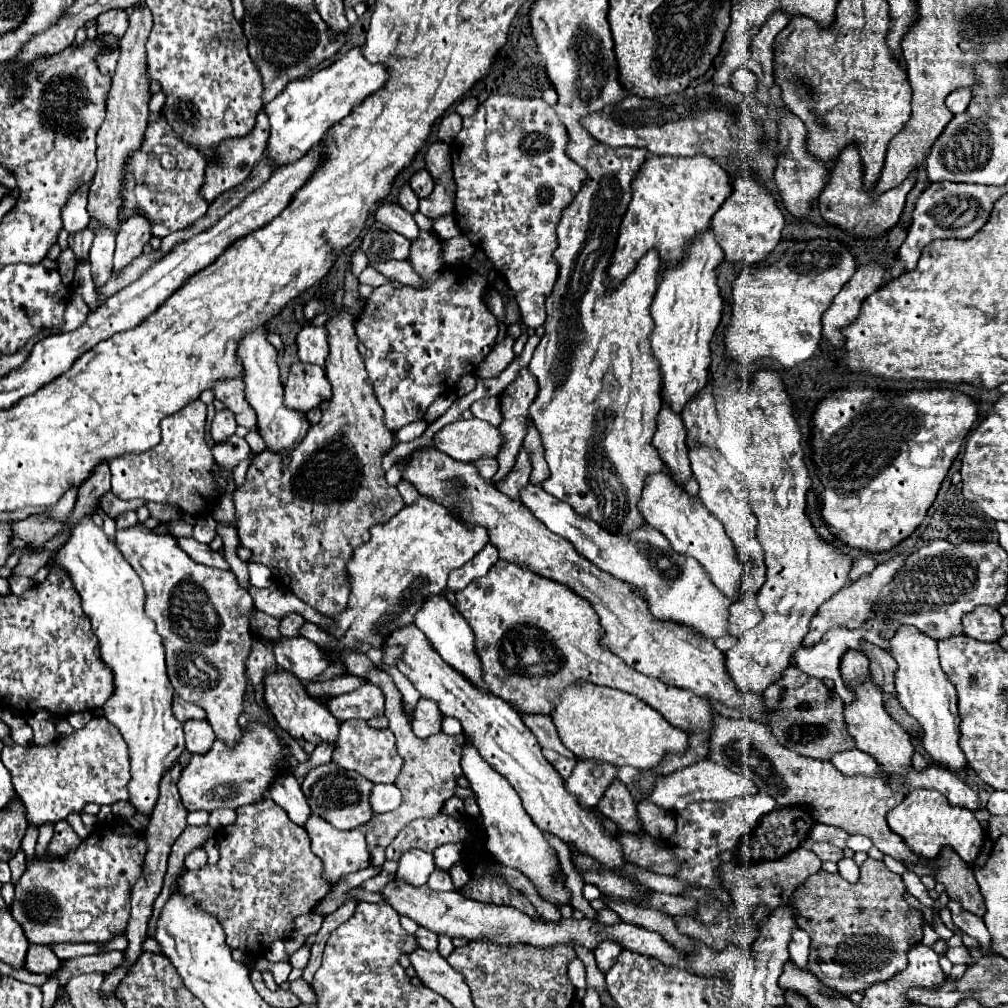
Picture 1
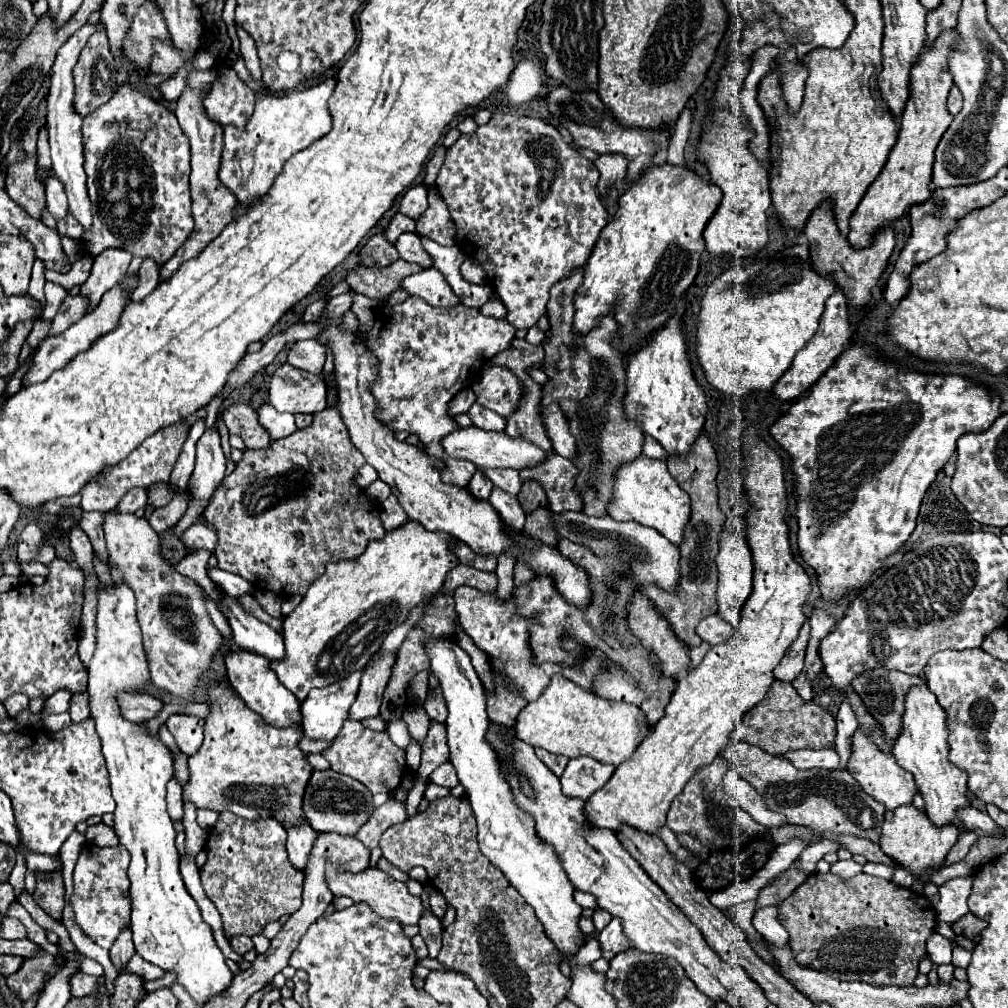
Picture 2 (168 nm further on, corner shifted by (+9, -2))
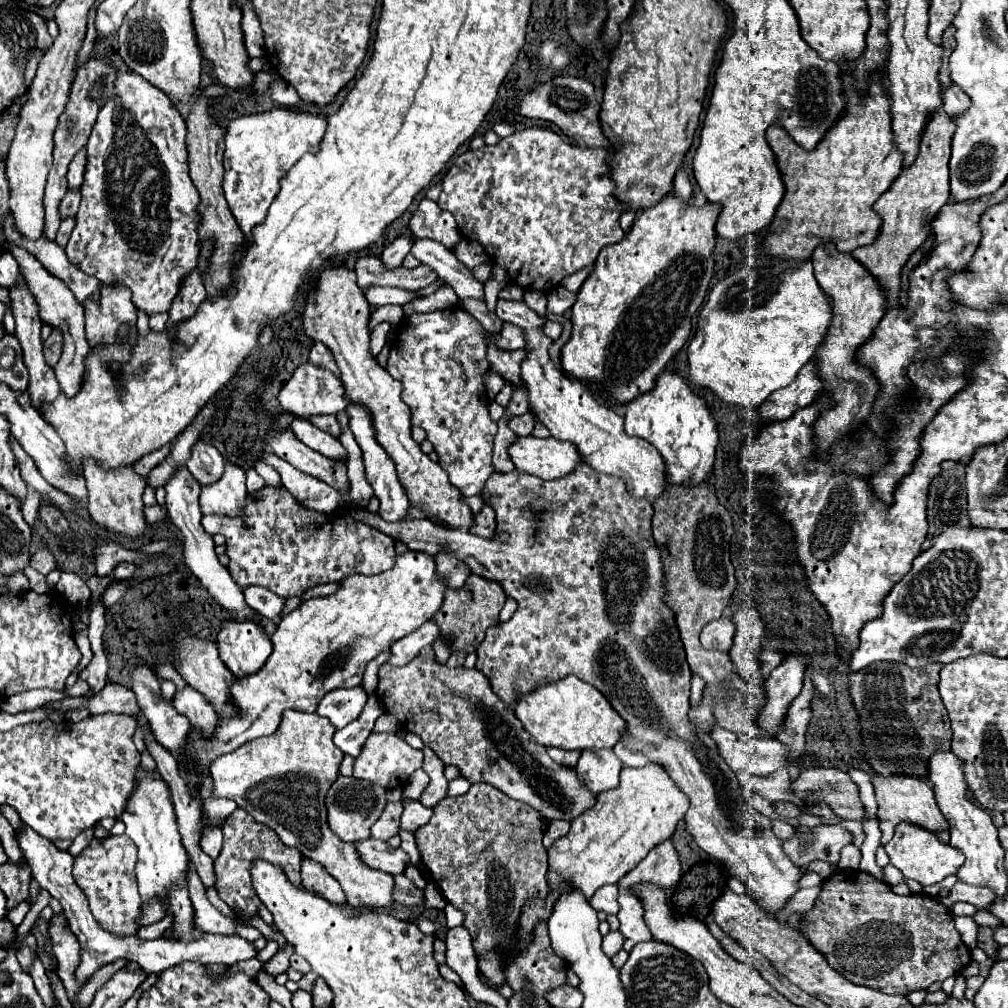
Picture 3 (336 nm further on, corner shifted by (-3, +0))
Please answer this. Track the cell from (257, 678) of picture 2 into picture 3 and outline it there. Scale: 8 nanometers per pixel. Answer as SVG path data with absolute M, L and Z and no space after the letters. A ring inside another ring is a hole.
M223 620L217 634L217 646L221 660L237 678L261 670L273 650L269 636L249 620Z

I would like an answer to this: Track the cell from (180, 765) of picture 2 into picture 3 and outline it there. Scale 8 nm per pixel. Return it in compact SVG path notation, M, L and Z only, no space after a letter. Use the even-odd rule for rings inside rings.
M135 666L131 672L131 690L137 696L143 716L149 720L153 736L173 754L179 756L191 724L185 716L177 714L171 700L165 700L159 688L159 678L149 666Z

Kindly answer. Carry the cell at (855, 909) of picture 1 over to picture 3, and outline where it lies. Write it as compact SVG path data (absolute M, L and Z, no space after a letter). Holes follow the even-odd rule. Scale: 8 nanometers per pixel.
M837 870L829 880L825 880L817 902L807 912L805 920L809 920L809 924L805 924L809 942L825 956L835 972L857 986L869 986L873 990L881 990L883 994L905 996L913 990L925 990L933 982L943 982L949 976L961 974L971 962L971 950L963 944L953 918L941 902L925 894L897 896L891 892L889 884L877 882L861 870Z

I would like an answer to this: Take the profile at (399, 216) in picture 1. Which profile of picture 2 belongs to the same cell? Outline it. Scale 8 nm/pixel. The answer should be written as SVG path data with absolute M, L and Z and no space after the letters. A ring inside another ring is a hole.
M405 232L397 238L397 252L401 258L405 258L407 262L417 262L421 264L423 268L429 268L433 266L433 260L429 258L429 254L423 250L421 246L421 240L415 232Z

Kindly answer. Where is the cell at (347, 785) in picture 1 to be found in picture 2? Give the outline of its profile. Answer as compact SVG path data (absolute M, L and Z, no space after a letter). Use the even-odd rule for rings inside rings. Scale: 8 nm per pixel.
M315 770L305 788L303 814L311 828L317 832L337 832L353 836L373 812L371 798L373 794L359 780L353 780L345 774L337 774L333 770Z

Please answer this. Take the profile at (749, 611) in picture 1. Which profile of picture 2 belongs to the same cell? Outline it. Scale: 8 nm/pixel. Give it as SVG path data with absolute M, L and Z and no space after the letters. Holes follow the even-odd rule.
M713 614L709 618L703 618L699 622L699 626L697 626L697 634L705 642L709 642L711 646L729 640L729 636L733 636L733 632L735 632L735 628L727 620L721 620L719 614Z

